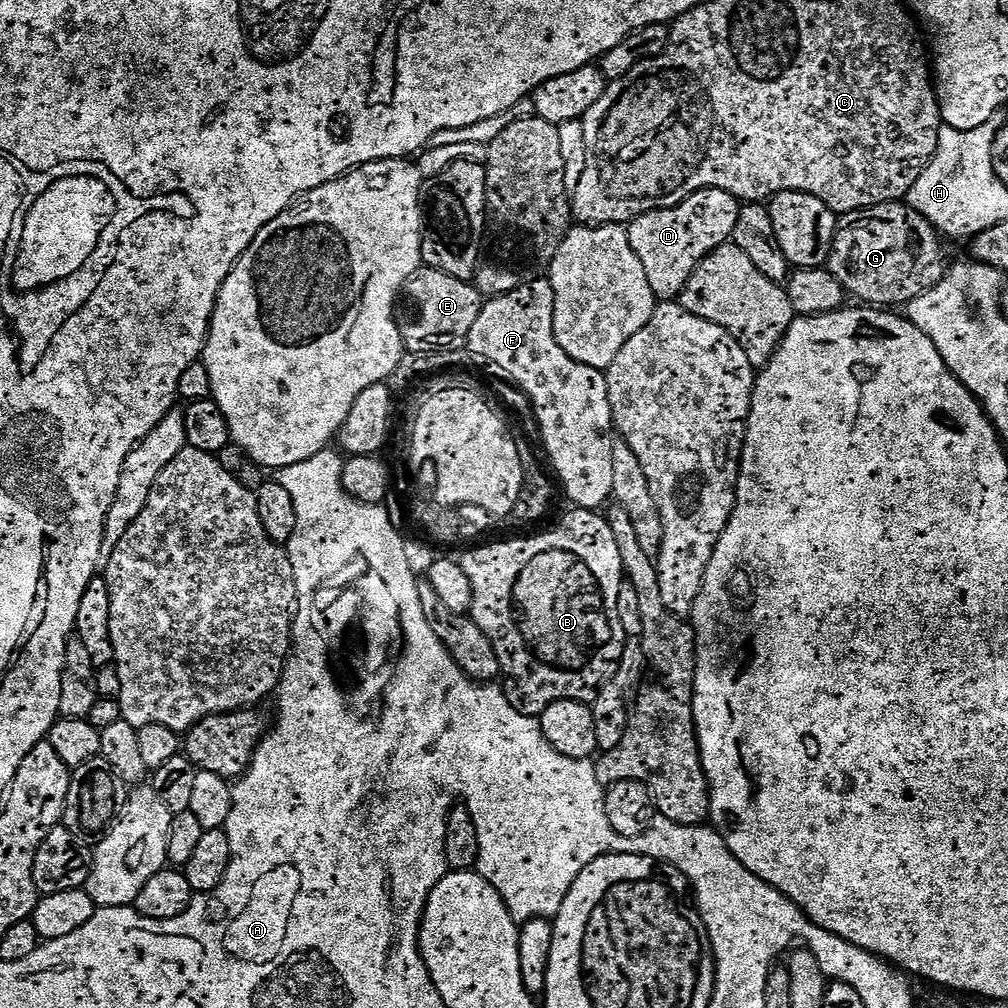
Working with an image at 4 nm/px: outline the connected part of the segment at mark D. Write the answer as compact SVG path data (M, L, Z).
M707 188L686 198L676 208L647 212L627 225L628 241L634 254L638 254L638 262L642 262L642 270L646 270L646 282L650 282L650 290L654 290L657 301L672 302L679 298L696 267L716 248L731 241L741 207L741 201L726 190Z

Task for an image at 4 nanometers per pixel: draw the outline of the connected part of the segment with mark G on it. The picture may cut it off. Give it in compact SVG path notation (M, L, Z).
M893 202L890 204L879 204L873 208L863 208L857 212L845 212L836 221L836 233L834 234L834 242L832 243L832 249L828 255L828 263L826 265L828 273L830 273L839 284L844 287L845 293L849 297L857 296L857 301L863 302L868 306L896 306L892 304L900 304L900 306L906 306L914 298L919 296L925 296L928 291L934 287L940 279L944 277L946 271L946 263L944 264L944 248L940 245L942 242L942 236L935 228L929 223L929 221L915 211L912 207L909 207L904 202Z

